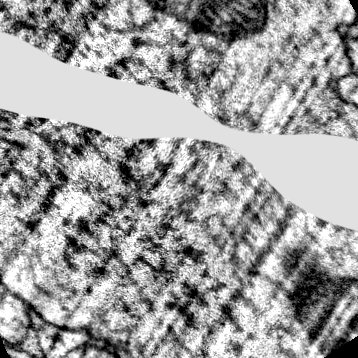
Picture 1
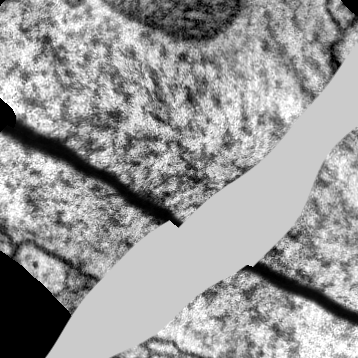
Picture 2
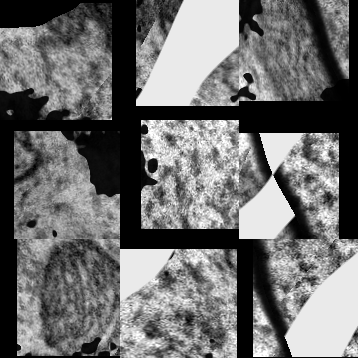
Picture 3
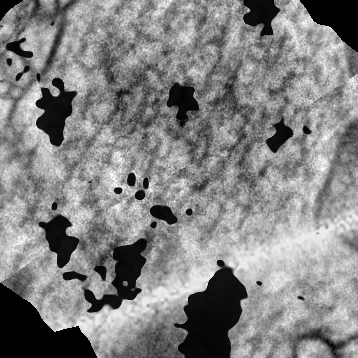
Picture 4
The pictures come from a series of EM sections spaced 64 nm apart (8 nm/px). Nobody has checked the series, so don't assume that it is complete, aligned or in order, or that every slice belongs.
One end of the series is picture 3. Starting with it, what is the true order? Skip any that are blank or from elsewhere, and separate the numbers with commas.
3, 4, 1, 2

